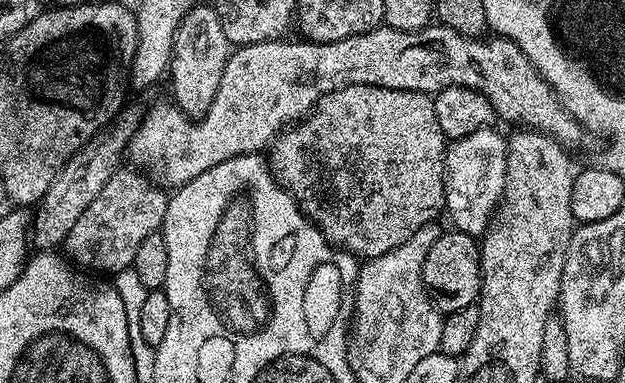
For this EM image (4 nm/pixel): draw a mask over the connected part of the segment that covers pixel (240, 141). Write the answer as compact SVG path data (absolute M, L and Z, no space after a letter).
M430 23L419 31L378 27L331 43L304 39L289 40L260 41L254 45L234 48L229 54L223 79L219 79L219 91L215 91L211 107L200 119L188 117L180 106L169 99L151 106L149 113L147 109L142 116L141 126L129 141L128 160L133 160L134 162L130 162L138 170L148 170L162 186L176 191L191 179L203 175L203 171L211 171L211 167L227 159L235 159L239 155L248 153L261 153L282 129L300 121L303 117L308 117L317 108L319 99L323 99L323 95L339 91L348 85L374 85L430 95L436 95L447 87L458 85L482 93L491 103L494 114L500 120L502 117L503 120L510 121L513 127L537 129L540 133L554 137L560 145L566 147L574 147L573 145L579 144L584 137L587 137L586 130L582 129L581 124L563 107L557 92L543 80L537 68L531 63L531 59L527 59L527 55L523 55L520 47L507 37L496 35L489 35L484 39L464 37L445 24Z

